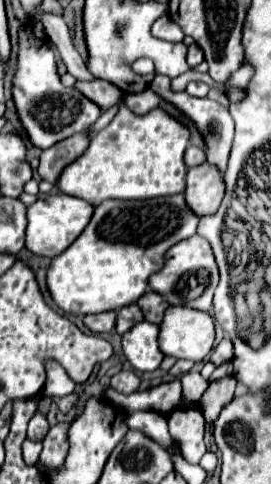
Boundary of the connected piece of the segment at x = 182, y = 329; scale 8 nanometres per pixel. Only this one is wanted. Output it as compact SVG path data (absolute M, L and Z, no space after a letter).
M169 307L159 325L159 349L177 359L203 361L215 343L215 321L191 307Z

